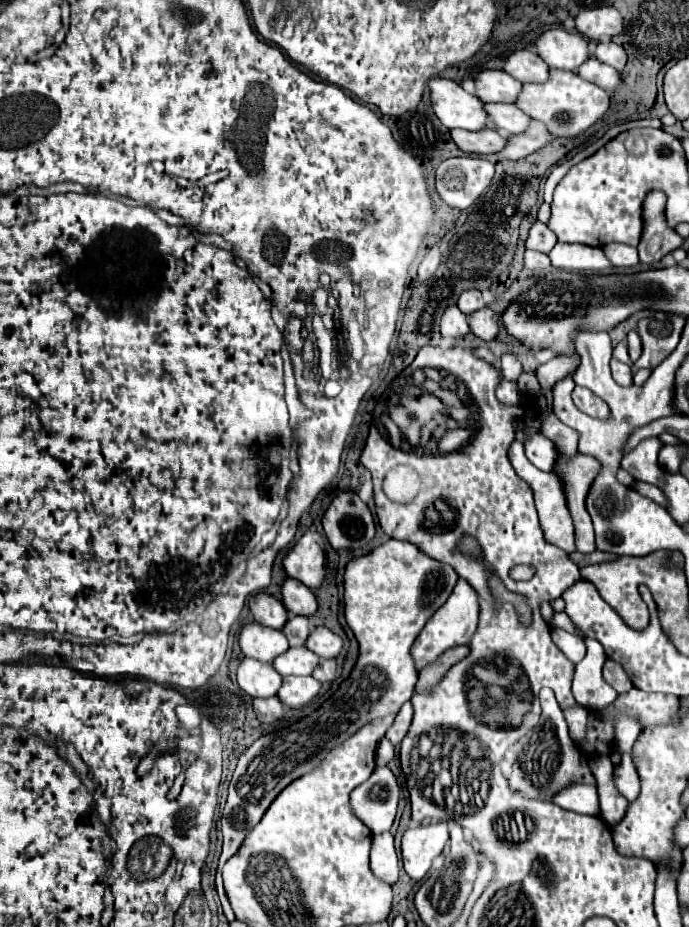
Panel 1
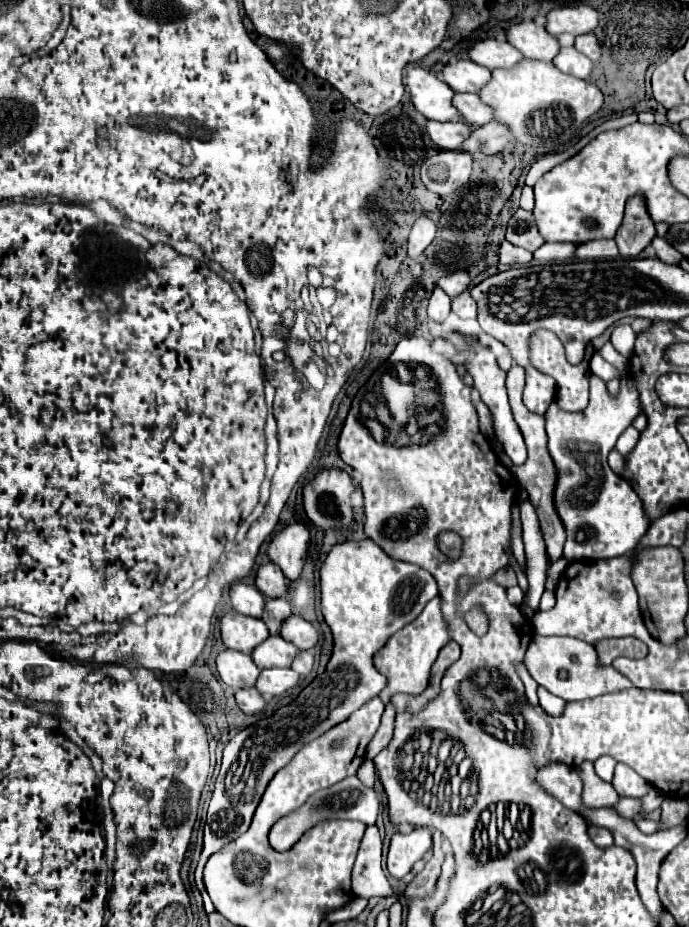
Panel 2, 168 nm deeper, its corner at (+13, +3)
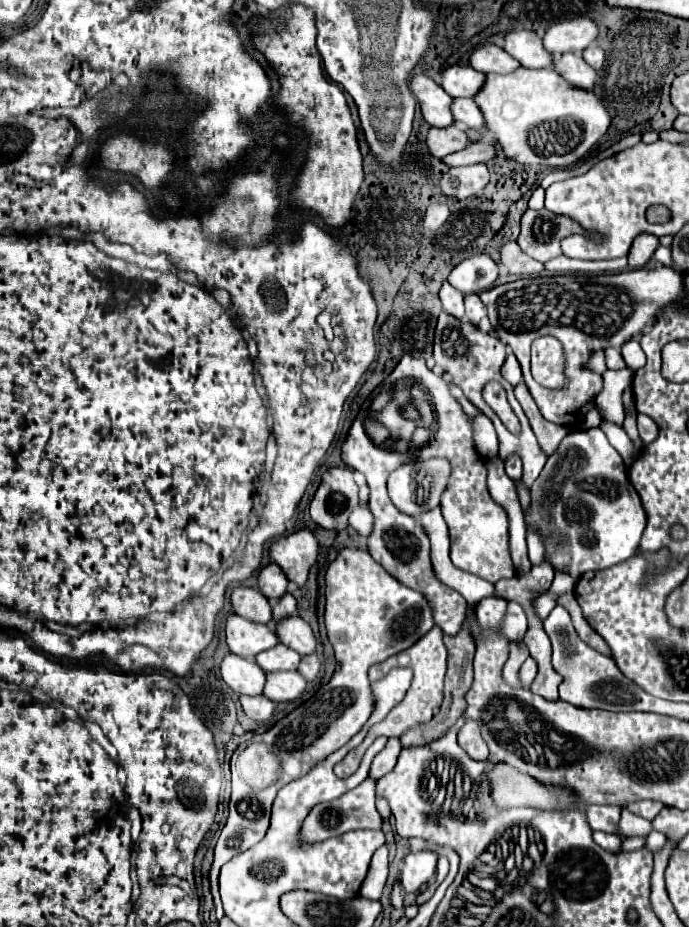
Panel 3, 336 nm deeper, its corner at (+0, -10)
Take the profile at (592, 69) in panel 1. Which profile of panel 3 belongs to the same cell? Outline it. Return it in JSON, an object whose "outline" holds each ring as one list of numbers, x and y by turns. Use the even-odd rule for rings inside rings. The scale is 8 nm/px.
{"outline":[[563,53,563,55,555,55,553,59,553,69,571,85,579,87,579,89,587,89,591,91,597,79,595,69,591,69,591,65,587,65,583,61,581,55,575,53]]}

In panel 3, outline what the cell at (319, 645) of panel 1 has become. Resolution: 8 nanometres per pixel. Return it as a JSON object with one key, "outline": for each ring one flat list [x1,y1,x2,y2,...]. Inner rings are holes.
{"outline":[[299,615,283,617,279,623,275,623,275,635,283,645,295,649,299,655,315,653,315,647,317,647,315,635,309,623,305,623]]}

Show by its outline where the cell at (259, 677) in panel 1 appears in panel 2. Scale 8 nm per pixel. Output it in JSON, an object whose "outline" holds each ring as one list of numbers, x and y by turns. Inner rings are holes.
{"outline":[[224,650,216,658,216,668,222,682,232,686,234,690,252,688,260,676,260,668,254,664,250,656,234,650]]}

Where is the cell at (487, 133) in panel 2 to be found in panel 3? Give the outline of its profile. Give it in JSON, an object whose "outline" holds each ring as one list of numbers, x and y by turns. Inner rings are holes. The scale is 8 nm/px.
{"outline":[[469,143,465,149,443,157,441,161,447,167,461,167,461,165,475,165,475,163,489,163,495,157,495,147,489,143]]}

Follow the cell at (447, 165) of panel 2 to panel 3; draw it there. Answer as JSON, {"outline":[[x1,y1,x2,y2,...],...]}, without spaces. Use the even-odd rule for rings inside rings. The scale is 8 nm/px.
{"outline":[[475,163,469,167,449,169,441,179,441,191,447,197,467,199,477,195,489,183,489,171,485,163]]}

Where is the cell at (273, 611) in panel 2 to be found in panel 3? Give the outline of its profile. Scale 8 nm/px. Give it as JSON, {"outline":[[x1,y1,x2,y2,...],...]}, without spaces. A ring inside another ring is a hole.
{"outline":[[285,593,283,597,279,597,279,601,273,607,273,623,289,615,297,615,297,607,295,607,295,597,291,593]]}

